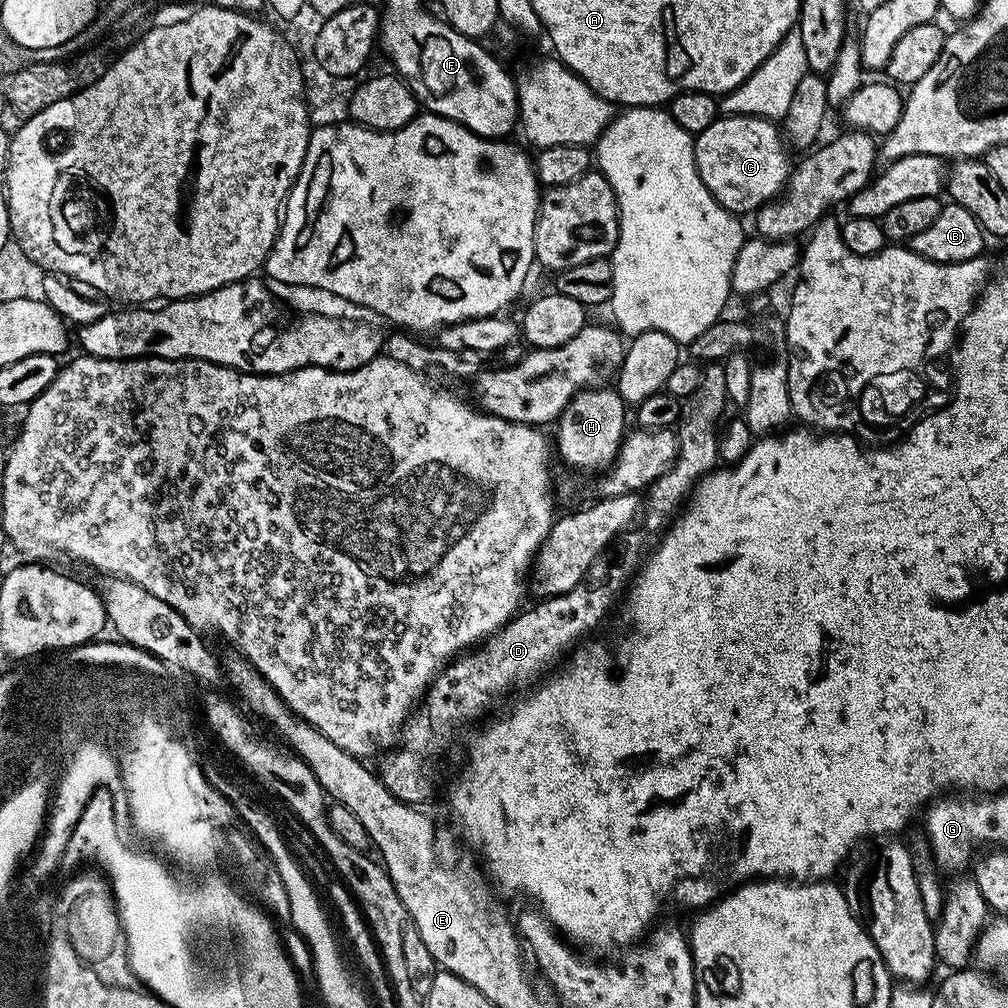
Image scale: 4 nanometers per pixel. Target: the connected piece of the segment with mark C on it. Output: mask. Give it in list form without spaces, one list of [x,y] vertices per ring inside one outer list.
[[[721,115],[695,137],[696,169],[710,194],[733,214],[755,213],[783,193],[790,175],[782,132],[773,121],[760,116]]]

